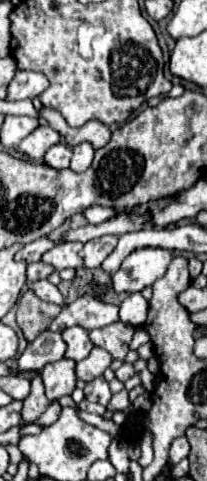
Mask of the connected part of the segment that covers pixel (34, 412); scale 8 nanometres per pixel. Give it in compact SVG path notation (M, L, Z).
M40 376L32 378L32 390L28 394L28 398L24 400L24 410L22 410L22 418L24 422L34 422L40 418L40 414L48 408L50 400L44 394L44 384L40 380Z

